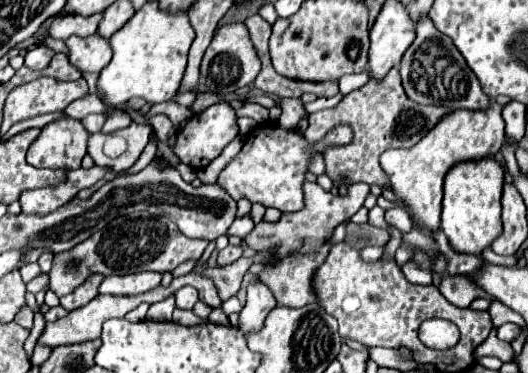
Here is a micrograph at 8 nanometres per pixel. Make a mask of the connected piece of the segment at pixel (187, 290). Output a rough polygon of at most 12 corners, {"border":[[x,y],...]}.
{"border":[[185,286],[175,294],[181,310],[191,310],[197,302],[197,290]]}

